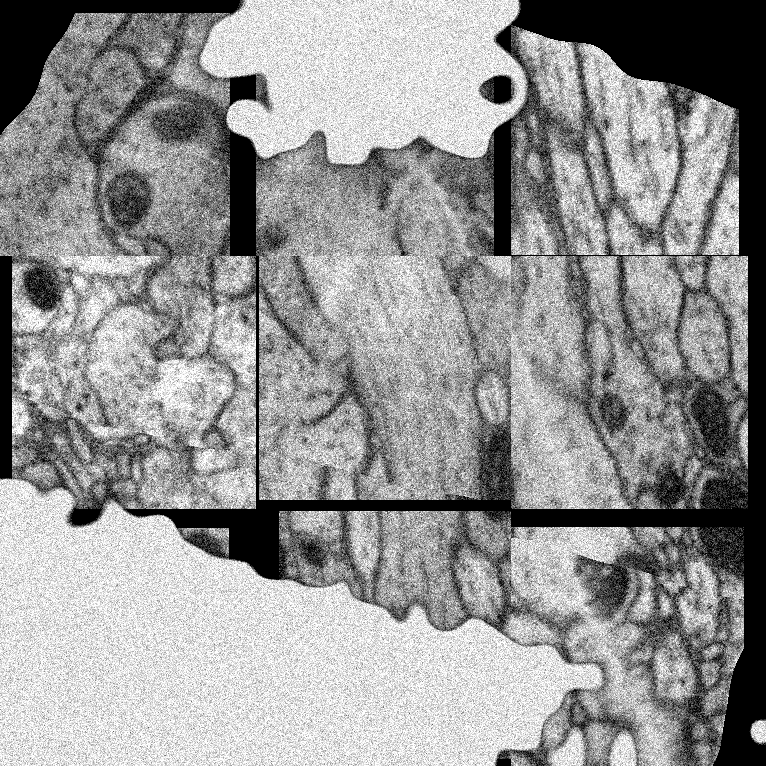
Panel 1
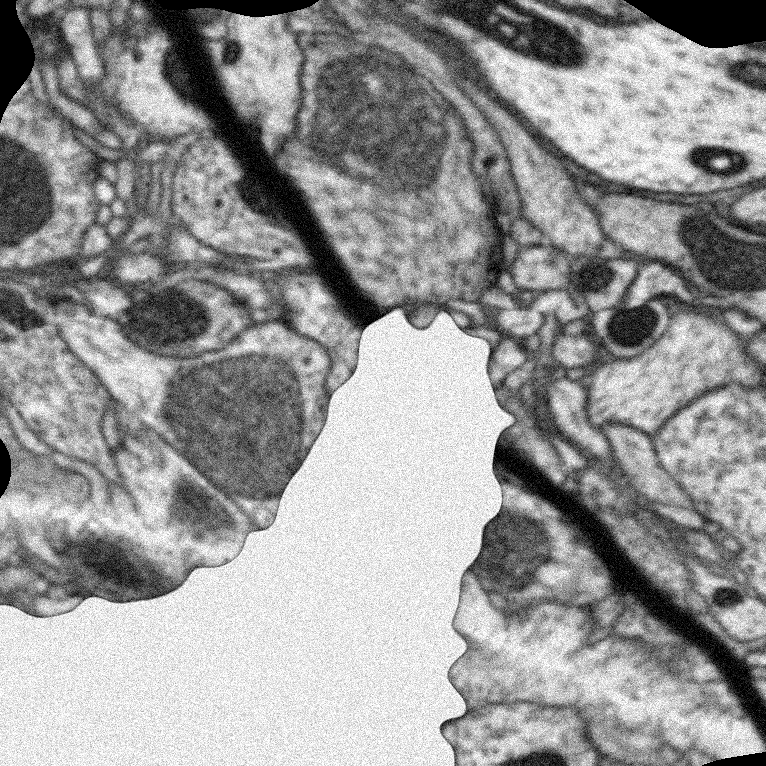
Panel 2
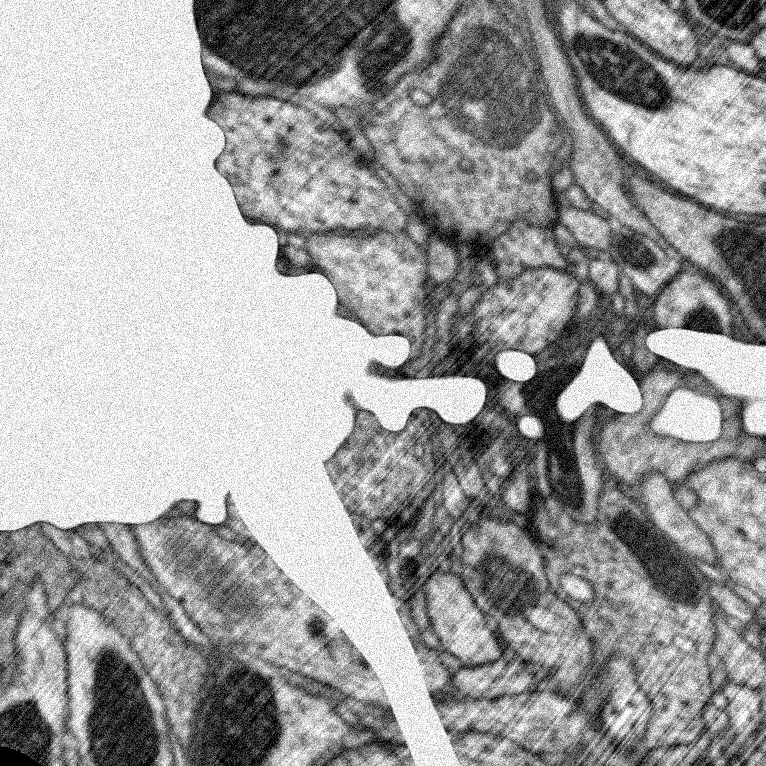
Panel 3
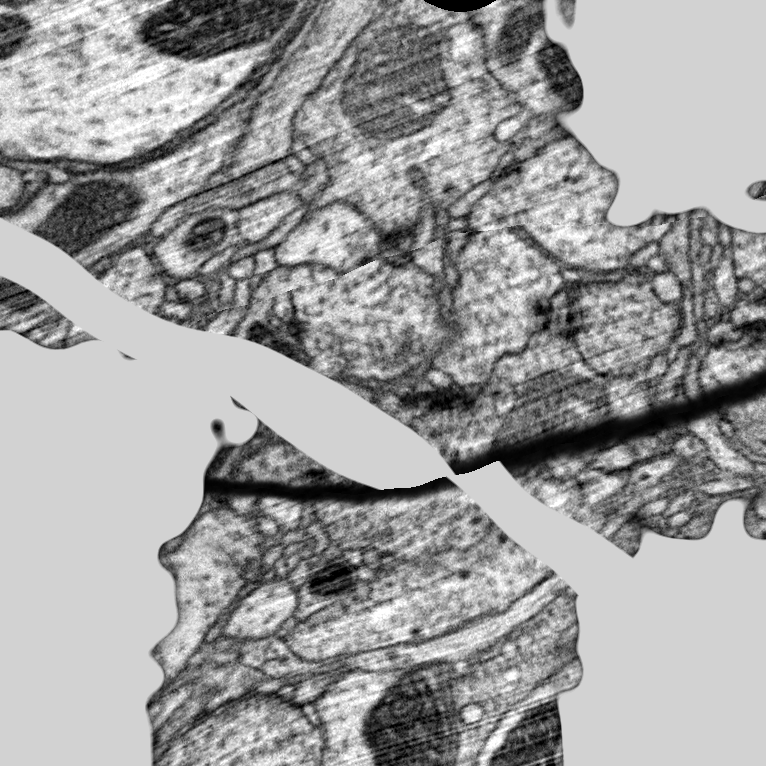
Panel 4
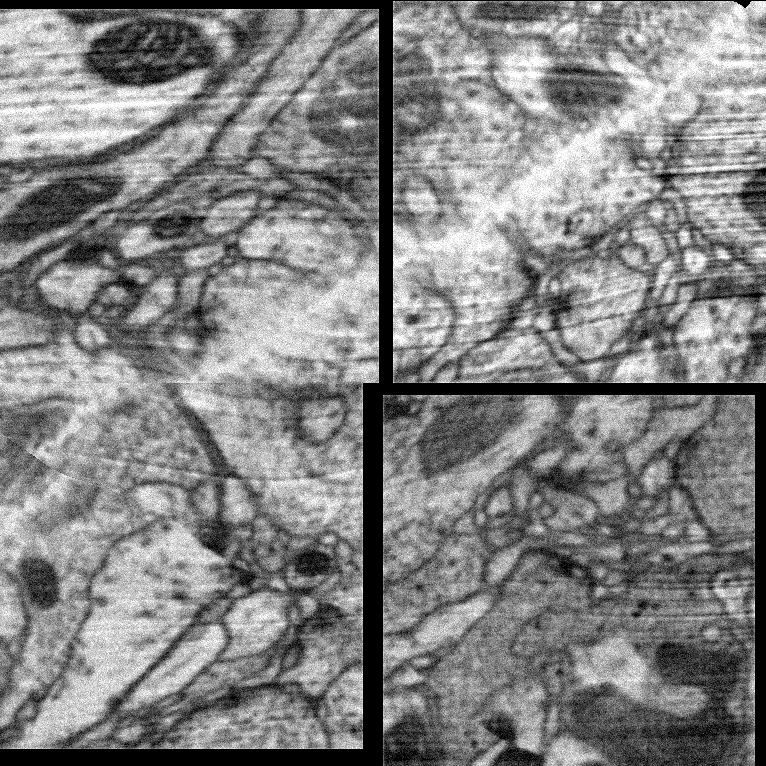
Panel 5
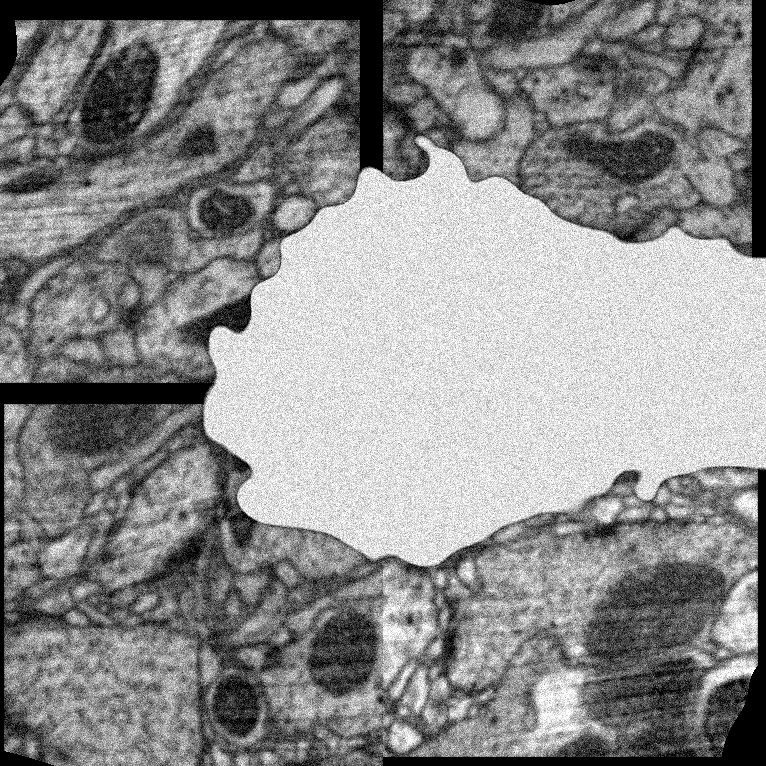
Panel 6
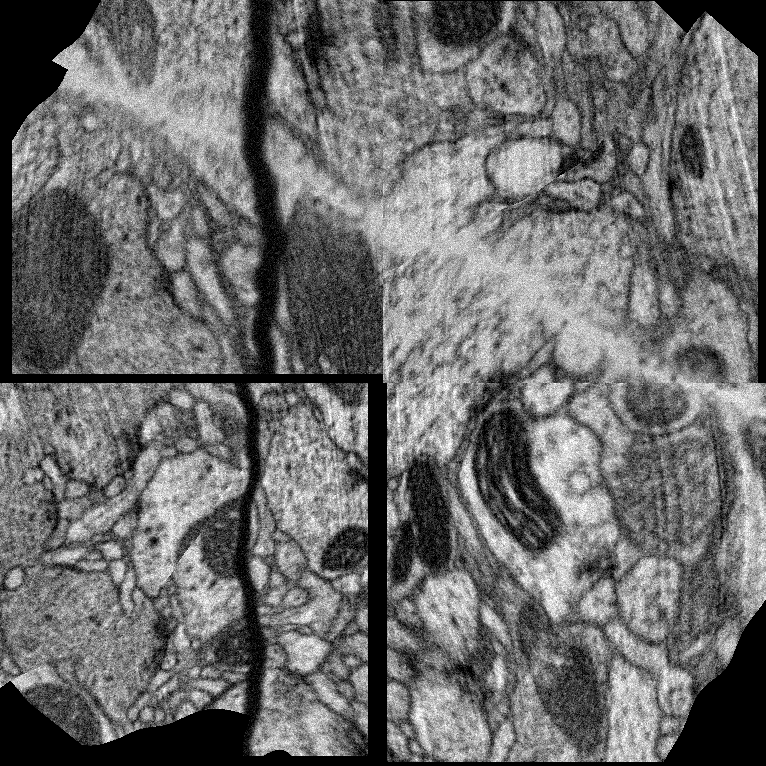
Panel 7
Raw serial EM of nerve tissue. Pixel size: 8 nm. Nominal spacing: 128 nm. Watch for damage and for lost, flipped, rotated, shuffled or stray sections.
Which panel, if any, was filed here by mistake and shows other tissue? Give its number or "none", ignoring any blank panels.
1

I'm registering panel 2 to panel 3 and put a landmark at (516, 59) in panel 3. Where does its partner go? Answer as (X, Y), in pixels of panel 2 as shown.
(388, 70)

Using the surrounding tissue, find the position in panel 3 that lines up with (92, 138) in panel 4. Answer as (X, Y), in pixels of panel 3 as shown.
(741, 191)

